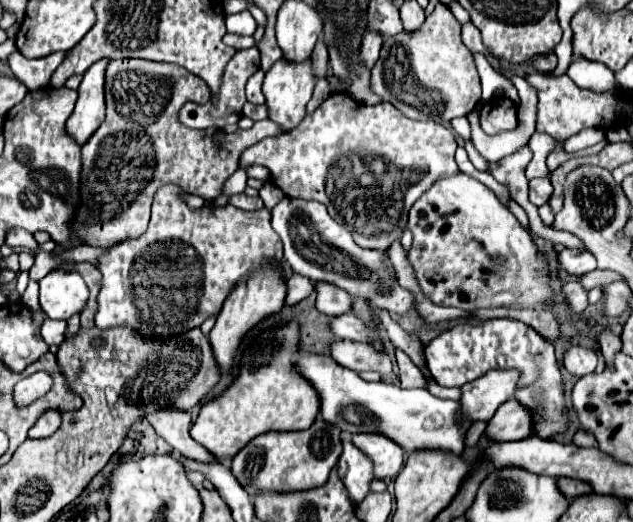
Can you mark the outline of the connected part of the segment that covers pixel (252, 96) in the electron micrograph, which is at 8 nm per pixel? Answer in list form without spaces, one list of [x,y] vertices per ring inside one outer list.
[[[257,71],[257,73],[249,79],[249,83],[247,83],[247,101],[249,101],[249,103],[255,103],[255,105],[265,103],[265,97],[263,97],[263,91],[261,91],[263,77],[265,77],[265,73],[263,73],[263,71]]]

